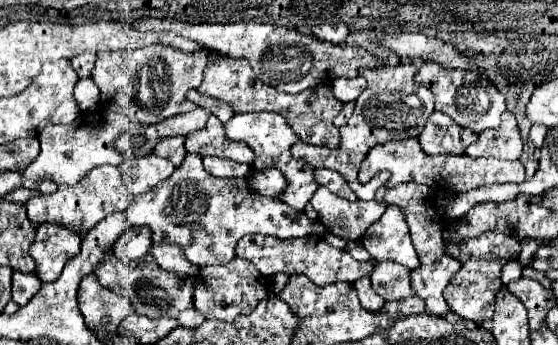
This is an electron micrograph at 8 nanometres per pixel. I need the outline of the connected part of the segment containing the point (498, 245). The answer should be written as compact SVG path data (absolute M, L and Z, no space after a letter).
M491 230L491 232L485 232L477 238L469 238L461 246L448 246L445 250L451 257L459 258L463 262L463 268L451 278L451 282L447 284L447 288L443 292L449 308L455 314L459 314L463 320L471 320L477 324L487 322L489 318L493 318L495 296L503 288L501 268L509 260L515 260L519 256L519 252L521 252L519 240L505 236L499 230Z

